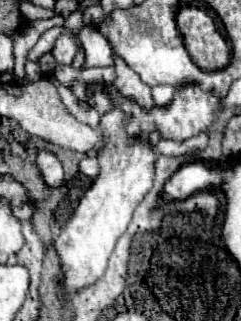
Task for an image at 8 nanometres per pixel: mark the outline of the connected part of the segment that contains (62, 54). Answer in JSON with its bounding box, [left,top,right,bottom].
[52,35,78,65]

